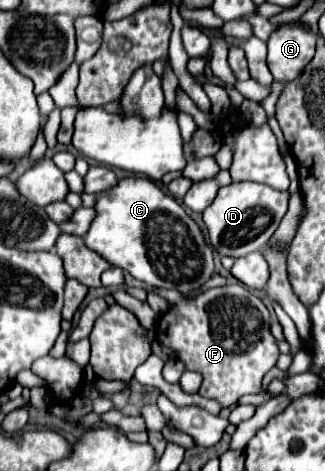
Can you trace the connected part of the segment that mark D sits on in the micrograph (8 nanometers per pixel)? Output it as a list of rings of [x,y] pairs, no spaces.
[[[232,182],[222,186],[214,202],[204,210],[204,224],[208,228],[210,246],[220,256],[240,258],[254,250],[260,250],[276,232],[280,220],[288,212],[290,192],[278,192],[270,186],[256,182]]]

